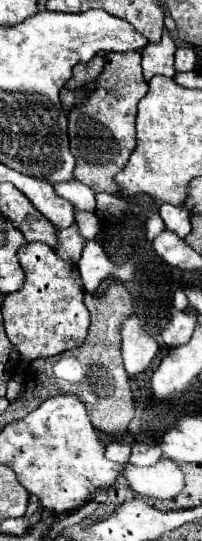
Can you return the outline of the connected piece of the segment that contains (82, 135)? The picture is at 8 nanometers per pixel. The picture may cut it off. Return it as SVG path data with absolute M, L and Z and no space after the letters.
M108 52L102 74L96 78L96 88L86 102L76 104L68 114L68 134L72 154L76 156L74 178L94 192L118 192L114 176L124 168L136 146L136 106L148 92L148 84L142 78L140 52Z

